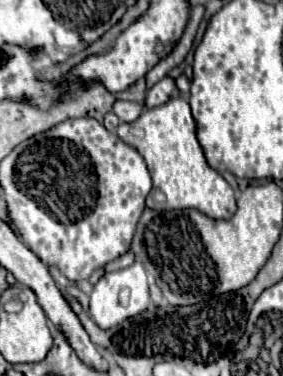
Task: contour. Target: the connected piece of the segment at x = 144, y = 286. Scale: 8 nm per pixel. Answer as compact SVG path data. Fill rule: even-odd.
M133 262L131 266L117 270L117 272L109 272L105 274L91 292L91 302L89 302L89 314L95 320L95 324L103 330L113 328L117 324L121 324L123 320L137 316L141 312L145 312L149 308L149 282L147 282L147 274L143 264Z

